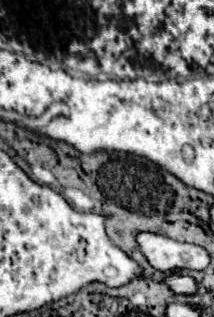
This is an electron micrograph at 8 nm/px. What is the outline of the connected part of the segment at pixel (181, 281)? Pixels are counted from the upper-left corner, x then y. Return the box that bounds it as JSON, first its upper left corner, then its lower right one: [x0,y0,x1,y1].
[168,272,196,294]

